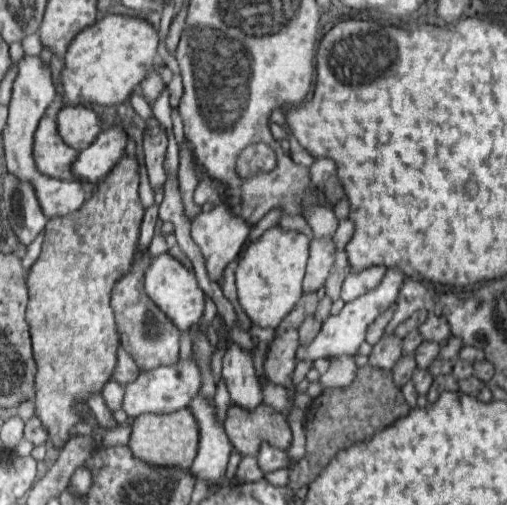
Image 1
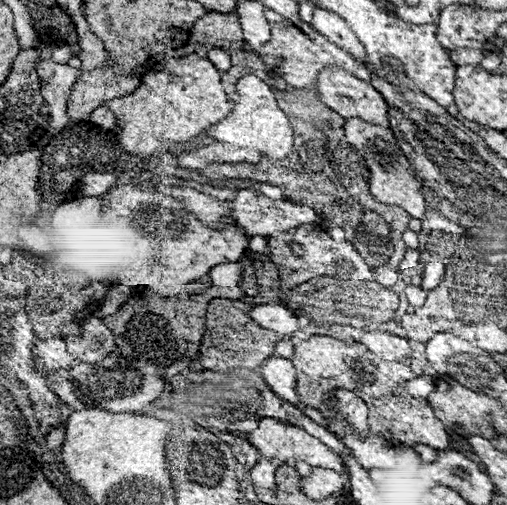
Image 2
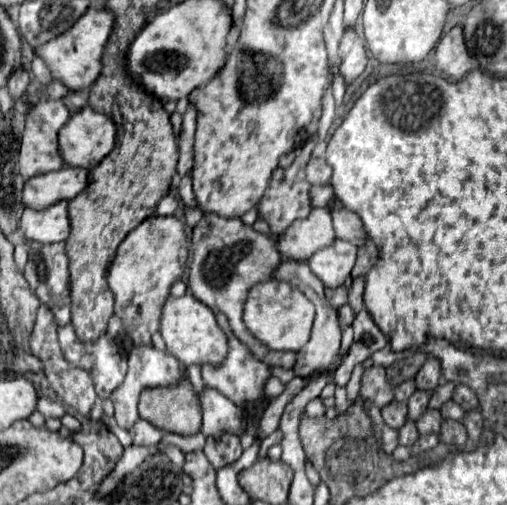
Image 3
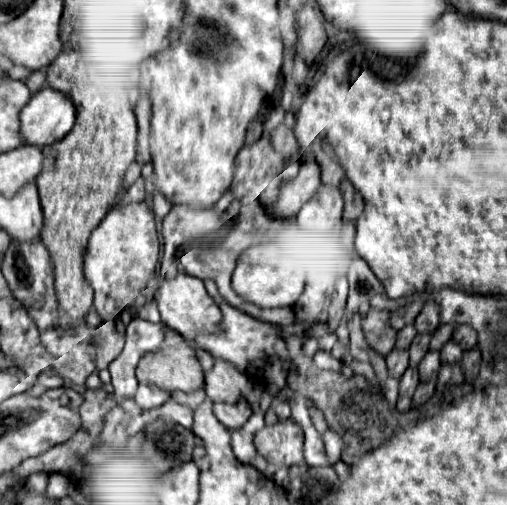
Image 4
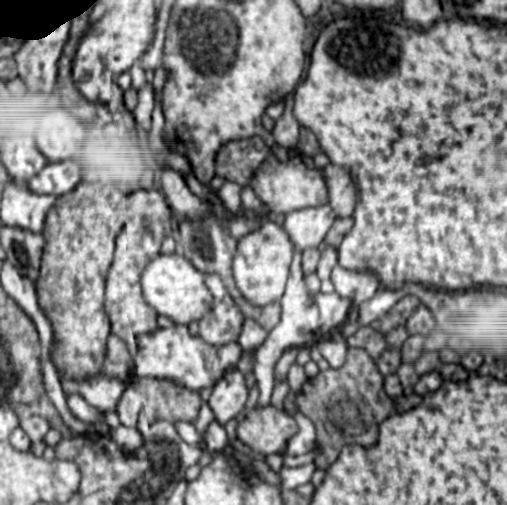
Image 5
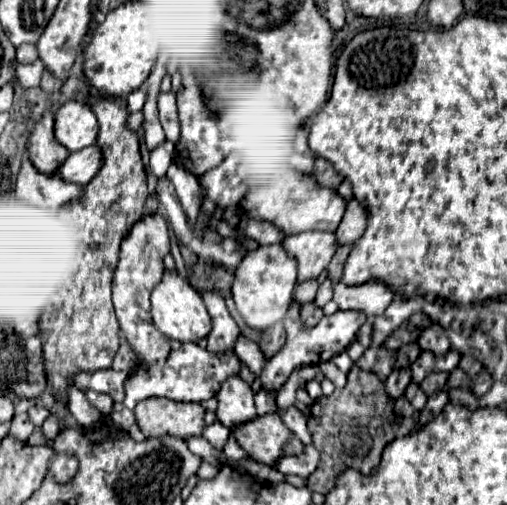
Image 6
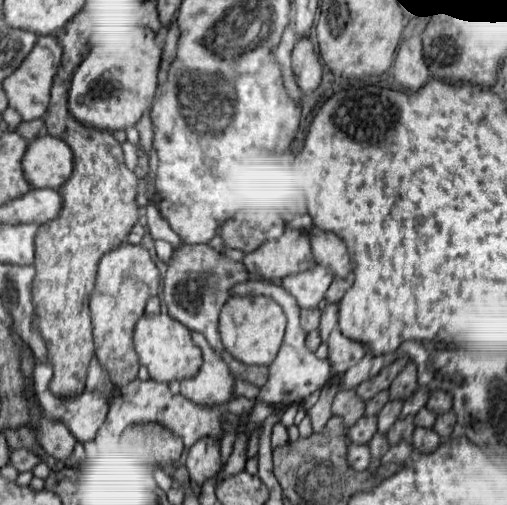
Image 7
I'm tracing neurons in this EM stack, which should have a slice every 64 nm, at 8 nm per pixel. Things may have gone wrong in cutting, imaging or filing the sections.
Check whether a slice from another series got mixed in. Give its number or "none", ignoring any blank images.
2

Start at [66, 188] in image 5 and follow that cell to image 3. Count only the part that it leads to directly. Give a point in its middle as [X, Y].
[63, 186]

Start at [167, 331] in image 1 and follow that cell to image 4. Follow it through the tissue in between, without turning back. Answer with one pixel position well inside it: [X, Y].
[122, 258]

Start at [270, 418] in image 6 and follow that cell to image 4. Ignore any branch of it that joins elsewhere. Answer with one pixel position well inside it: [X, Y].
[284, 445]

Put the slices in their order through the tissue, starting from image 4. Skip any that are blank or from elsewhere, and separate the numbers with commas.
4, 3, 7, 5, 6, 1

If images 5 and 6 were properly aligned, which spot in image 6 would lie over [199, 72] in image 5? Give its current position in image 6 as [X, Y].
[212, 91]

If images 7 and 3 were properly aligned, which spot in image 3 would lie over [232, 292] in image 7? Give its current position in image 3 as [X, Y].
[259, 273]

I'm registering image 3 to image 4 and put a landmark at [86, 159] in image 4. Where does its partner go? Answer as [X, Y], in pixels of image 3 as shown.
[122, 180]

